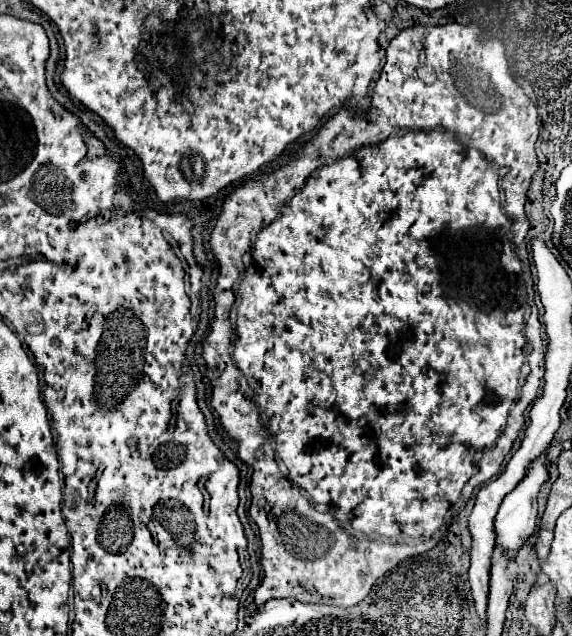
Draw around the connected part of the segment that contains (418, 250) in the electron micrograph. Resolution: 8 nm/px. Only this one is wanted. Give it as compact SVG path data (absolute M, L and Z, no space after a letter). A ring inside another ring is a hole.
M447 23L447 25L437 25L437 27L421 27L421 25L417 25L417 27L409 27L409 29L403 29L403 31L399 31L399 33L397 33L397 35L395 35L395 37L393 37L393 39L391 39L391 41L389 41L389 45L387 45L387 61L385 61L385 67L383 67L383 71L381 71L381 75L379 75L379 79L377 79L377 83L375 83L375 87L373 87L373 93L371 93L371 109L369 109L369 111L365 111L365 113L363 113L363 115L359 115L359 113L353 113L353 109L341 109L341 111L339 111L339 113L337 113L337 115L335 115L335 117L331 117L331 119L329 119L329 121L327 121L327 123L325 123L325 125L323 125L323 127L321 127L321 131L319 131L319 135L317 135L317 137L315 137L315 139L311 139L311 141L309 141L309 143L307 143L307 145L305 145L305 147L303 147L303 149L301 149L301 151L299 151L299 155L297 155L297 157L295 157L295 159L293 159L293 161L289 161L289 163L287 163L287 165L283 165L283 167L279 167L279 169L277 169L277 171L273 171L273 173L267 173L267 175L261 175L261 177L257 177L257 179L255 179L255 181L247 181L247 183L245 183L245 185L241 185L241 187L237 187L237 189L235 189L235 191L233 191L233 193L231 193L231 195L229 195L229 197L227 197L227 199L225 199L225 203L223 203L223 209L221 209L221 215L219 215L219 219L217 219L217 225L215 225L215 227L213 227L213 231L211 231L211 241L209 241L209 243L211 243L211 251L213 251L213 253L215 253L215 259L217 259L217 265L219 265L219 277L217 277L217 285L215 285L215 289L213 289L213 299L215 299L215 319L213 319L213 323L211 323L211 331L209 331L209 335L207 335L207 339L205 339L205 341L203 341L203 359L205 359L205 363L207 363L207 377L209 377L209 381L211 381L211 387L213 387L213 395L211 395L211 407L213 407L213 409L215 409L215 411L217 411L217 415L219 415L219 419L221 419L221 425L223 425L223 429L225 429L225 431L227 431L227 433L229 433L229 435L231 435L231 437L233 437L233 439L235 439L235 441L239 441L239 445L237 445L237 453L239 453L239 449L243 449L243 461L245 461L245 463L247 463L247 465L251 465L251 467L253 467L253 479L251 479L251 487L249 487L249 489L251 489L251 497L253 497L253 503L251 503L251 507L249 507L249 515L251 515L251 519L253 519L253 521L255 521L255 523L257 523L257 527L259 527L259 539L261 539L261 567L263 567L263 579L261 579L261 583L259 583L259 587L257 587L257 589L255 589L255 593L253 593L253 595L255 595L255 603L257 603L257 605L261 605L261 603L265 603L265 601L269 601L269 599L283 599L283 597L293 597L293 599L297 599L297 601L301 601L301 603L325 603L325 605L337 605L337 607L353 607L353 605L357 605L357 603L359 603L359 601L363 601L363 599L365 599L365 597L367 597L367 595L369 595L369 591L371 591L371 587L373 587L373 583L375 583L375 581L377 581L377 579L379 579L379 577L383 577L383 575L385 575L385 573L389 573L389 571L391 571L391 569L393 569L393 567L395 567L395 565L399 565L399 563L401 563L401 561L405 561L405 559L407 559L407 557L411 557L411 555L419 555L419 553L423 553L423 551L429 551L429 549L433 549L433 547L435 547L435 545L437 545L437 543L439 543L439 541L440 541L440 540L442 540L442 539L443 539L443 537L444 537L444 536L445 536L445 535L446 535L446 533L447 533L447 529L448 529L448 526L449 526L449 520L450 520L450 519L451 519L451 512L452 512L452 511L451 511L451 507L453 507L453 505L455 505L455 503L457 503L457 501L468 501L468 500L469 500L469 499L470 499L470 498L471 498L471 495L472 495L472 493L473 493L473 489L475 489L475 487L477 487L477 485L481 485L481 483L487 483L487 481L489 481L489 479L491 479L491 477L493 477L493 475L497 475L497 473L499 473L499 469L501 469L501 463L503 463L503 459L505 459L505 457L507 457L507 453L509 453L509 451L511 451L511 447L513 447L513 443L515 443L515 439L517 439L517 437L519 437L519 433L521 433L521 429L523 429L523 427L525 427L525 415L523 415L523 414L524 414L524 411L525 411L525 409L526 409L526 408L527 408L527 407L529 407L529 403L531 403L531 401L533 401L533 399L537 399L537 397L539 397L539 393L541 393L541 387L543 387L543 384L544 384L544 378L543 378L543 377L544 377L544 374L545 374L545 370L544 370L544 354L545 354L545 351L546 351L546 346L547 346L547 344L548 344L548 341L547 341L547 338L546 338L546 334L545 334L545 337L541 337L541 333L540 333L540 331L541 331L541 327L539 327L539 331L533 331L533 329L527 329L527 326L525 326L525 325L526 325L526 323L527 323L527 321L529 321L529 319L528 319L528 318L529 318L529 316L530 316L530 317L531 317L531 314L530 314L530 313L533 313L533 307L535 307L535 311L537 311L537 321L539 321L539 320L538 320L538 319L539 319L539 313L538 313L538 309L537 309L537 307L536 307L536 306L535 306L535 304L534 304L534 293L535 293L535 290L534 290L534 289L533 289L533 287L534 287L534 283L533 283L533 280L532 280L532 278L524 278L524 279L523 279L523 274L524 274L524 275L525 275L525 276L526 276L526 277L531 277L531 275L530 275L530 270L529 270L529 267L527 267L527 265L523 265L523 263L522 263L522 267L523 267L523 271L521 271L521 261L519 261L519 257L517 257L517 255L515 255L515 249L513 249L513 241L511 241L511 219L509 219L509 217L513 217L513 213L521 213L521 209L525 209L525 193L527 193L527 187L529 187L529 181L531 181L531 177L533 177L533 173L535 173L535 171L537 171L537 155L535 155L535 141L537 141L537 135L539 135L539 127L537 127L537 109L535 109L535 105L533 105L533 101L531 101L531 99L529 99L529 97L527 97L527 95L525 95L525 93L523 93L523 89L521 89L521 87L519 87L519 85L517 85L517 81L515 81L515 79L513 79L513 77L511 77L511 73L509 73L509 65L507 65L507 59L505 59L505 45L503 45L503 41L501 41L501 39L499 39L499 37L487 37L487 35L485 35L485 33L483 33L483 29L481 29L481 27L479 27L479 25L461 25L461 23ZM391 127L393 127L393 129L427 129L427 131L407 131L407 133L405 133L405 135L397 135L397 137L389 137L389 133L391 133ZM455 133L457 133L457 135L459 135L459 137L461 137L461 135L467 135L467 137L469 137L469 143L471 143L471 147L475 147L475 149L469 149L469 147L465 147L465 145L461 145L461 143L459 143L459 141L457 141L457 137L455 137ZM357 145L359 145L359 147L361 147L361 145L369 145L369 147L361 147L361 149L357 149L357 151L355 151L355 153L353 153L353 155L347 155L347 153L349 153L349 151L353 151L353 149L355 149L355 147L357 147ZM325 157L341 157L341 161L335 161L335 163L331 163L331 165L325 165L325 167L321 167L321 169L319 169L319 165L321 165L321 159L325 159ZM246 253L251 253L251 263L249 263L249 266L248 266L248 267L245 267L245 271L243 271L243 273L242 273L242 275L240 275L240 276L241 276L241 278L239 278L239 279L238 279L238 280L241 280L241 281L239 281L239 286L238 286L238 287L237 287L237 288L236 288L236 289L234 289L234 285L233 285L233 283L235 283L235 281L237 281L237 273L241 273L241 265L244 265L244 263L243 263L243 260L242 260L242 258L243 258L243 256L244 256L244 255L245 255L245 254L246 254ZM229 305L232 305L232 307L231 307L231 309L232 309L232 308L233 308L233 306L235 306L235 308L236 308L236 319L235 319L235 321L234 321L234 322L231 322L231 323L232 323L232 324L233 324L233 329L234 329L234 333L233 333L233 334L232 334L232 335L231 335L231 346L229 346L229 311L227 311L227 309L229 309ZM242 378L245 378L245 379L247 379L247 385L249 385L249 389L250 389L250 390L249 390L249 392L246 392L246 393L243 393L243 394L245 394L245 395L247 395L247 396L248 396L248 397L249 397L249 399L250 399L250 401L253 401L253 403L255 403L255 405L257 405L257 407L259 407L259 412L260 412L260 418L261 418L261 421L259 421L259 413L257 413L257 409L253 409L253 405L249 405L249 401L245 401L245 397L241 397L241 387L239 387L239 386L240 386L240 380L241 380L241 379L242 379Z

